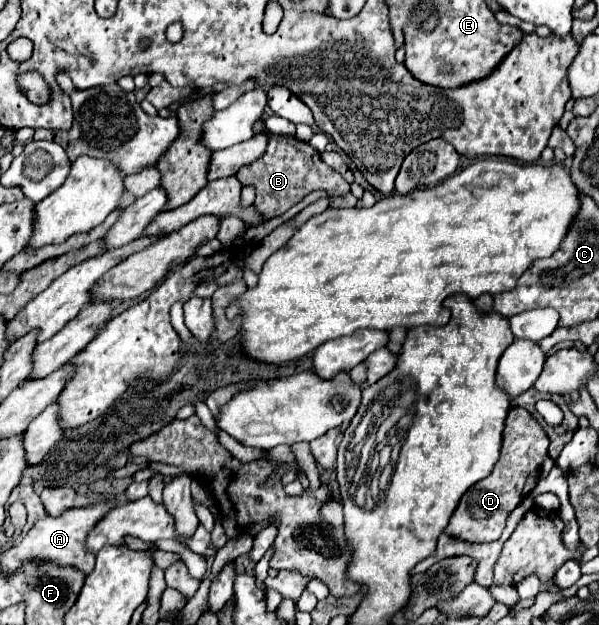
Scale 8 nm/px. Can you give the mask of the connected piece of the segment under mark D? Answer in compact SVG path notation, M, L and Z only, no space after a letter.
M513 407L505 421L501 457L493 473L481 479L479 483L475 483L461 497L461 503L457 511L453 513L445 533L463 541L471 541L471 543L499 539L505 529L505 521L509 513L517 507L517 503L521 503L521 499L525 499L525 495L529 495L535 489L539 481L541 463L547 457L547 449L549 449L549 437L543 431L543 427L537 423L537 419L529 411Z

